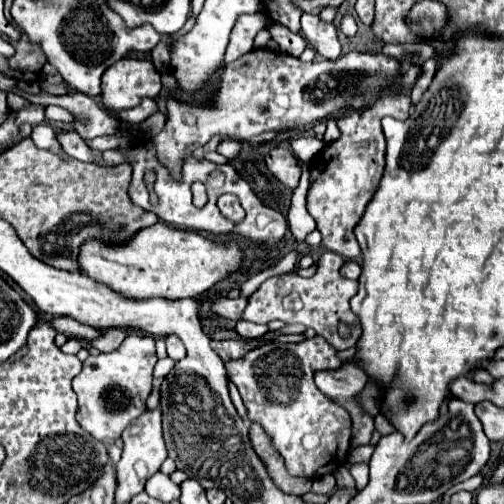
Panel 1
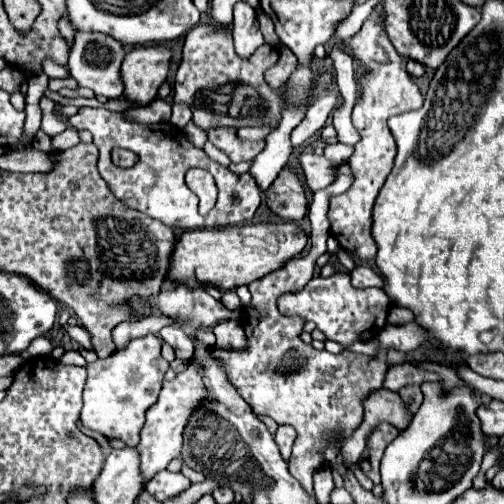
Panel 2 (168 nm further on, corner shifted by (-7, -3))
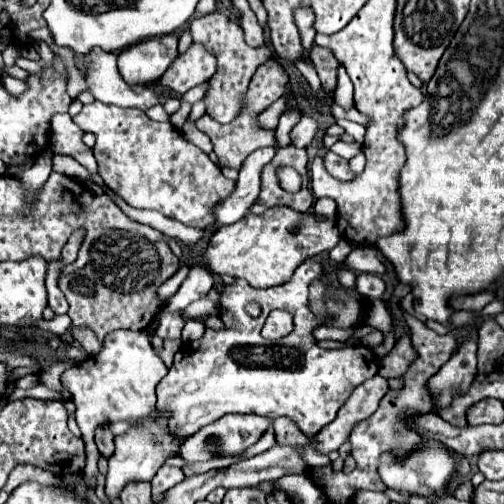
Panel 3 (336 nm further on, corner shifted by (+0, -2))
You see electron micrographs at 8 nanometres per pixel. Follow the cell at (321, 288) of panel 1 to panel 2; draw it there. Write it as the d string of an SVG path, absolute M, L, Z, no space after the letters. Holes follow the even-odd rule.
M336 272L330 278L314 276L300 292L288 292L280 296L278 308L286 316L300 316L316 324L328 340L340 346L350 346L354 342L374 340L388 324L388 296L380 288L354 288L346 272Z

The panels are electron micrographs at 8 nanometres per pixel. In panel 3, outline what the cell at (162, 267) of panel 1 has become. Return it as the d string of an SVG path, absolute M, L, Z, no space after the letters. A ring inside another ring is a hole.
M271 207L261 215L249 213L245 219L225 225L207 241L203 263L215 275L229 275L249 281L255 289L283 285L293 277L293 271L309 257L331 251L341 239L335 219L325 219L313 211L299 213L289 207Z

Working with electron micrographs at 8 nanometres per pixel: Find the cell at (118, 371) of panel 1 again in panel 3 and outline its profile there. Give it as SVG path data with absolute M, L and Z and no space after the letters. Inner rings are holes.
M113 331L105 335L101 355L89 357L83 363L75 363L61 375L63 387L69 389L69 393L73 395L73 403L77 407L75 417L85 443L87 462L83 469L85 483L71 485L71 489L75 489L79 497L87 501L85 495L87 485L95 487L95 473L98 472L97 461L100 457L94 441L95 429L99 425L115 421L139 421L147 417L153 411L153 405L157 403L155 397L157 383L165 375L167 367L161 361L161 357L153 351L147 331Z

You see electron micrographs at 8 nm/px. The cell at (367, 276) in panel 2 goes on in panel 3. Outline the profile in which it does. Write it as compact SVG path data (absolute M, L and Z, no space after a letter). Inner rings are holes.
M359 273L357 275L357 287L361 295L365 297L381 297L385 293L385 283L379 275L373 273Z

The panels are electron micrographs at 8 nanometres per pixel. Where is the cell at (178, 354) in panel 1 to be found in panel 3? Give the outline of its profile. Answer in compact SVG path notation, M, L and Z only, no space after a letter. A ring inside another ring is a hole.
M161 311L161 313L159 313L157 335L159 335L161 339L179 339L183 325L185 325L185 319L183 319L181 313Z

